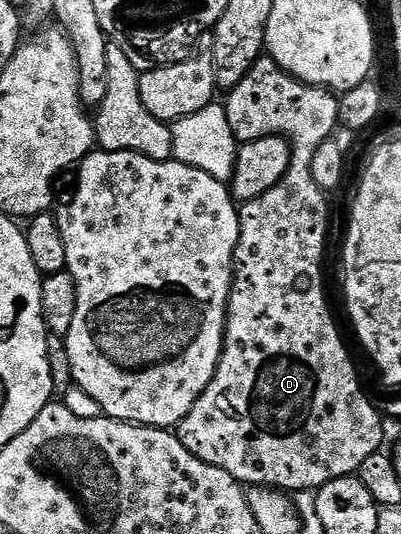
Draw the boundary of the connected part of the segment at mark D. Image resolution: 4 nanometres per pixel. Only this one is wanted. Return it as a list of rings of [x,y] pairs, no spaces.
[[[262,58],[251,66],[251,70],[238,82],[234,88],[228,89],[227,98],[224,97],[223,103],[225,105],[225,113],[227,114],[227,122],[231,126],[233,135],[237,137],[238,141],[248,142],[250,140],[258,140],[259,138],[267,138],[268,136],[284,136],[291,146],[291,162],[287,174],[283,174],[283,178],[275,186],[271,186],[271,190],[267,190],[267,194],[263,194],[254,200],[246,200],[240,205],[239,211],[241,213],[241,229],[239,230],[239,242],[237,249],[233,255],[233,293],[229,296],[229,308],[225,311],[225,344],[221,347],[221,357],[219,358],[219,366],[215,370],[215,378],[211,378],[211,382],[207,386],[207,390],[203,390],[203,394],[199,398],[199,402],[195,402],[195,406],[191,410],[191,414],[187,414],[187,418],[183,418],[183,422],[178,424],[175,429],[175,435],[179,442],[183,442],[183,446],[187,446],[187,450],[191,450],[191,454],[195,454],[195,458],[199,458],[203,462],[207,462],[211,466],[215,466],[219,470],[227,470],[227,474],[231,474],[231,478],[235,478],[243,486],[260,486],[263,488],[275,488],[284,490],[289,494],[296,494],[299,492],[307,492],[321,488],[327,482],[331,482],[335,478],[343,478],[344,476],[351,476],[357,473],[359,466],[363,466],[363,461],[371,458],[371,454],[382,451],[383,444],[381,439],[384,438],[385,432],[381,429],[381,416],[377,413],[375,405],[369,401],[367,393],[361,389],[361,380],[357,377],[357,368],[353,365],[353,360],[349,357],[349,352],[345,349],[345,344],[341,341],[341,332],[337,329],[337,324],[333,321],[333,312],[329,309],[329,300],[325,297],[325,276],[321,273],[321,263],[325,260],[325,239],[329,236],[329,204],[325,201],[327,196],[326,189],[320,188],[315,182],[315,174],[311,174],[311,162],[315,159],[315,150],[319,150],[319,146],[323,146],[323,142],[327,142],[334,135],[333,132],[339,128],[338,120],[340,118],[340,106],[338,104],[338,97],[330,92],[327,88],[320,88],[314,84],[305,84],[301,80],[296,80],[295,77],[290,76],[289,73],[283,72],[281,67],[268,58]]]

